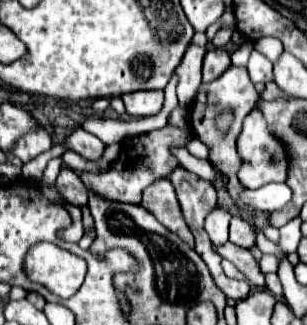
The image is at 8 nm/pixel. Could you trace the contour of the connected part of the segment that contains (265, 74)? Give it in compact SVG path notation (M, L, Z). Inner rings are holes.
M252 50L250 62L248 62L248 72L250 72L250 80L254 84L270 82L272 80L272 62L266 56L262 56L260 52Z

